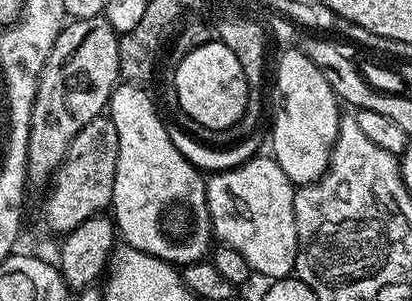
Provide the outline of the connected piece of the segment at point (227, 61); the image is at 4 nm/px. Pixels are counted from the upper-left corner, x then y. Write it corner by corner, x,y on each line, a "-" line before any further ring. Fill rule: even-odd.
218,41
192,46
191,52
180,61
179,67
176,67
175,87
181,109
211,130
227,129
245,113
247,83
245,73
241,69
241,61
233,57
233,49

